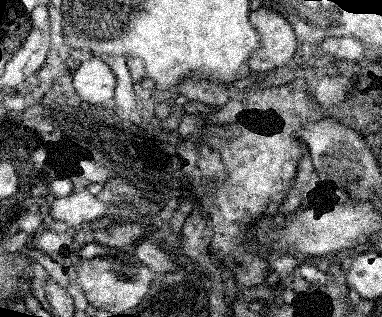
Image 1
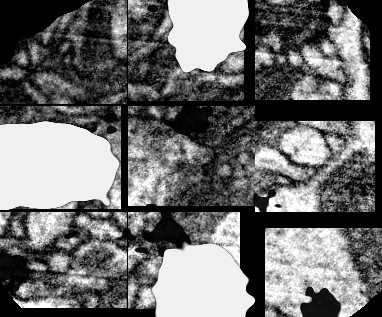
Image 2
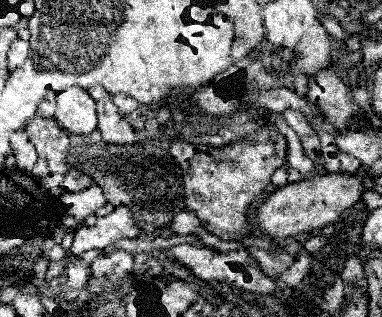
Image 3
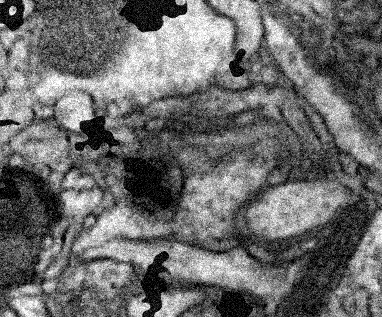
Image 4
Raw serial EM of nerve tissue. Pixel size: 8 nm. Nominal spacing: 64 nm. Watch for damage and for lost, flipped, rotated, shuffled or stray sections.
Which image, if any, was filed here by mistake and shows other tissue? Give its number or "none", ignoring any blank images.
none

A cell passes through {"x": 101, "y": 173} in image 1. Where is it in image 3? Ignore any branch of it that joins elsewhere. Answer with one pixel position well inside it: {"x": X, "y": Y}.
{"x": 80, "y": 205}

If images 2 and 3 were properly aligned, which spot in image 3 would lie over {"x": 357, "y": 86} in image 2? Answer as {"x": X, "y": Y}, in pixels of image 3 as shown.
{"x": 8, "y": 106}

